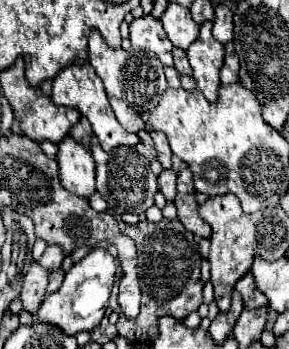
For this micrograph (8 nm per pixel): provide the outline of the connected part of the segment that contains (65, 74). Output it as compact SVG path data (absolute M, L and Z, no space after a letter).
M85 63L85 65L69 65L69 67L61 69L59 75L53 79L53 97L51 99L53 99L55 105L73 107L83 117L87 117L89 123L91 123L91 127L93 127L93 133L97 135L97 139L99 139L99 143L101 143L101 147L105 151L111 151L111 149L115 149L119 145L135 147L139 143L139 137L135 133L129 133L129 131L125 131L119 125L119 121L117 121L111 105L109 105L109 99L105 95L103 83L101 83L101 79L97 77L97 73L93 71L93 67L89 63Z

